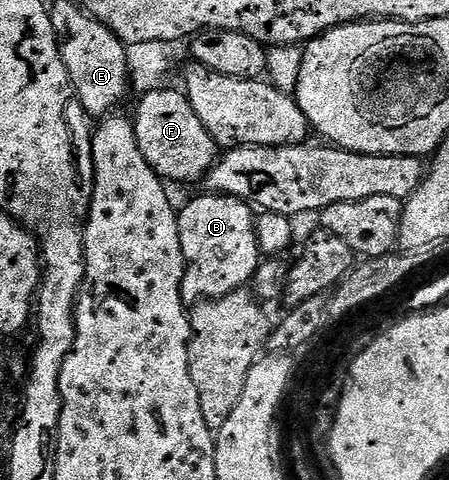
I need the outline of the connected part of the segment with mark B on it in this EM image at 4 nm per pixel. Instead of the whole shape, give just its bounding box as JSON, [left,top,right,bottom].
[178,193,261,305]

